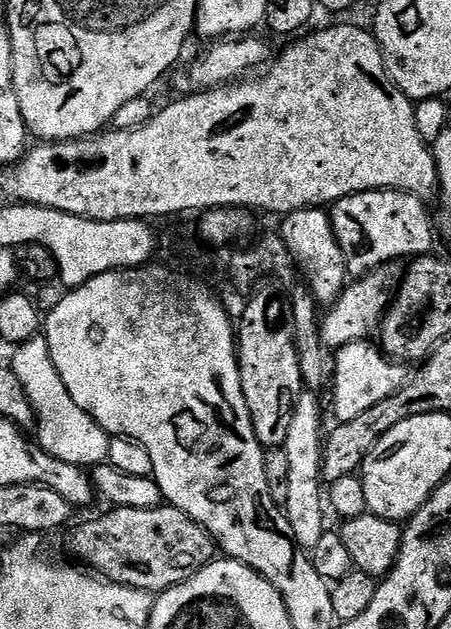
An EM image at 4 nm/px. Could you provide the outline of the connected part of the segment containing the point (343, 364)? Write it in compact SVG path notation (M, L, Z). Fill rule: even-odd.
M356 340L347 346L336 349L331 360L331 392L333 388L333 416L337 424L351 422L377 406L391 394L395 394L405 385L406 365L385 355L376 343L369 340Z

